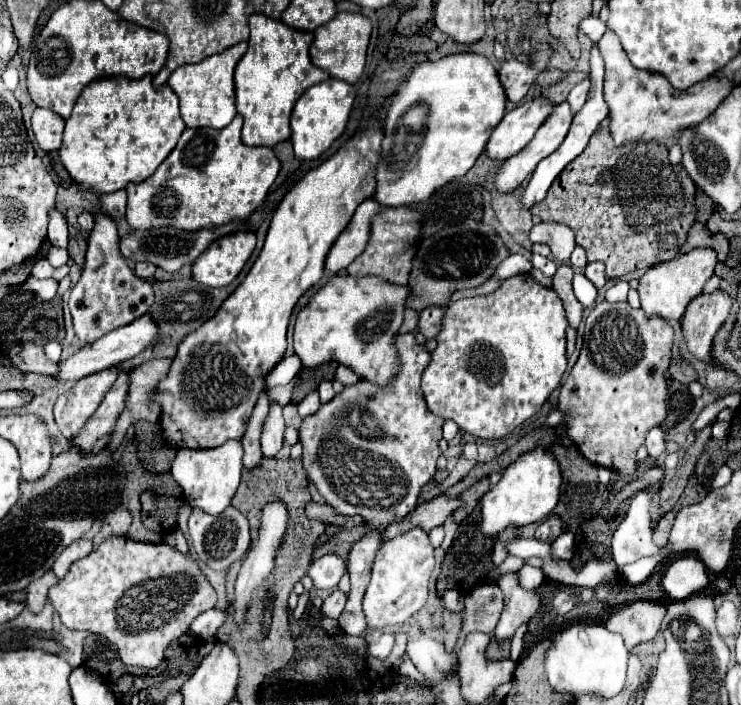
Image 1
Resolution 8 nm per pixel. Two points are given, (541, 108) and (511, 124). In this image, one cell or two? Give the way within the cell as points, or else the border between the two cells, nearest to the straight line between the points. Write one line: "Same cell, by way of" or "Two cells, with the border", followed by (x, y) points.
Same cell, by way of (528, 121)

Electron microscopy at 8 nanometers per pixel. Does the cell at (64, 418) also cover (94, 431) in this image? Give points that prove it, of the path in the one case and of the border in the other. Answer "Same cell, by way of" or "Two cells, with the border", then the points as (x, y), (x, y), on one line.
Two cells, with the border (68, 439), (78, 435), (85, 427), (89, 418), (93, 416), (101, 405), (105, 394), (113, 386), (120, 372)

